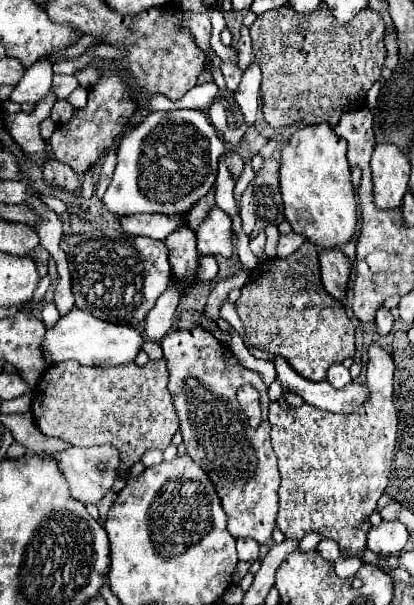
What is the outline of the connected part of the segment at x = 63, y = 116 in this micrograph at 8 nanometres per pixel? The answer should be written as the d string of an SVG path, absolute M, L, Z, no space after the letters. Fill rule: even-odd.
M57 100L52 111L50 118L56 124L64 124L71 118L74 108L67 102L67 100Z

